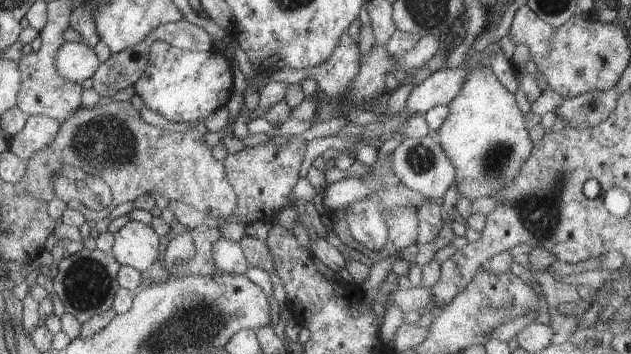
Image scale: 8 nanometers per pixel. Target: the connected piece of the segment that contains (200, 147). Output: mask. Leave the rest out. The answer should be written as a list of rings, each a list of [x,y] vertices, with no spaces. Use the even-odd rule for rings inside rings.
[[[112,101],[100,107],[80,107],[64,122],[60,123],[57,137],[40,153],[34,154],[27,161],[27,182],[25,193],[49,202],[55,196],[53,182],[55,175],[64,167],[72,165],[88,174],[99,176],[111,188],[113,196],[110,206],[118,206],[123,202],[133,202],[138,196],[164,196],[172,201],[190,204],[200,212],[209,213],[212,218],[231,220],[237,207],[237,194],[229,183],[223,161],[212,154],[212,147],[204,141],[204,135],[197,131],[186,134],[167,129],[160,129],[144,122],[140,111],[132,107],[130,101]]]

